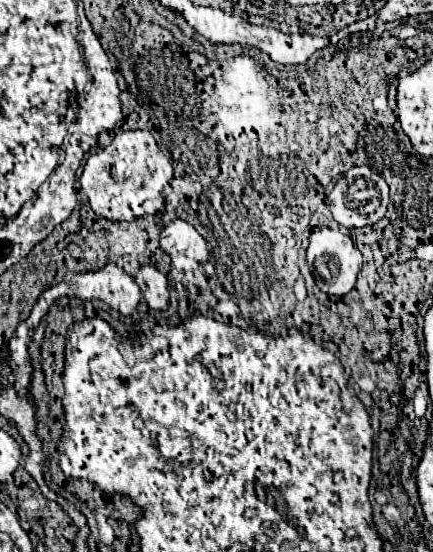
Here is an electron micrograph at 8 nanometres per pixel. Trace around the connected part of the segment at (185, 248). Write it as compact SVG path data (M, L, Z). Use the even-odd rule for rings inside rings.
M174 218L170 224L162 228L160 248L170 256L184 254L198 262L204 262L208 258L206 240L198 234L198 230L190 222L182 218Z

